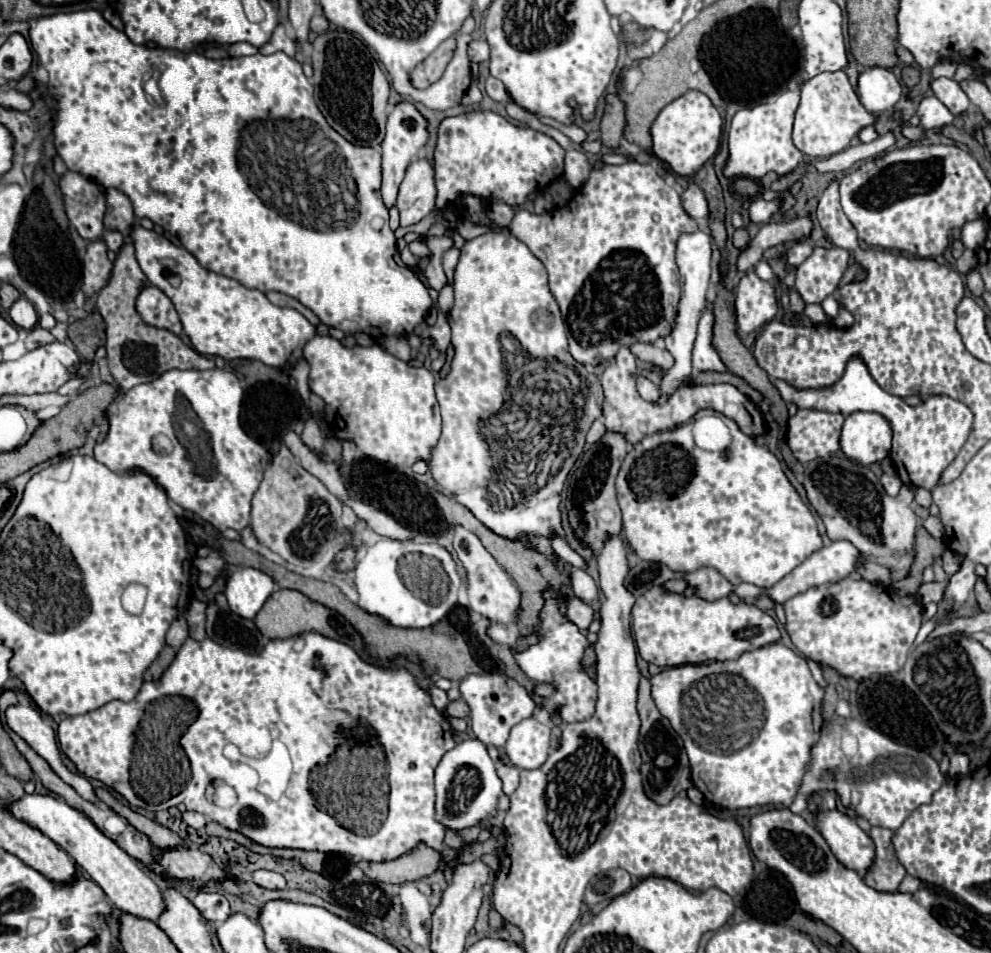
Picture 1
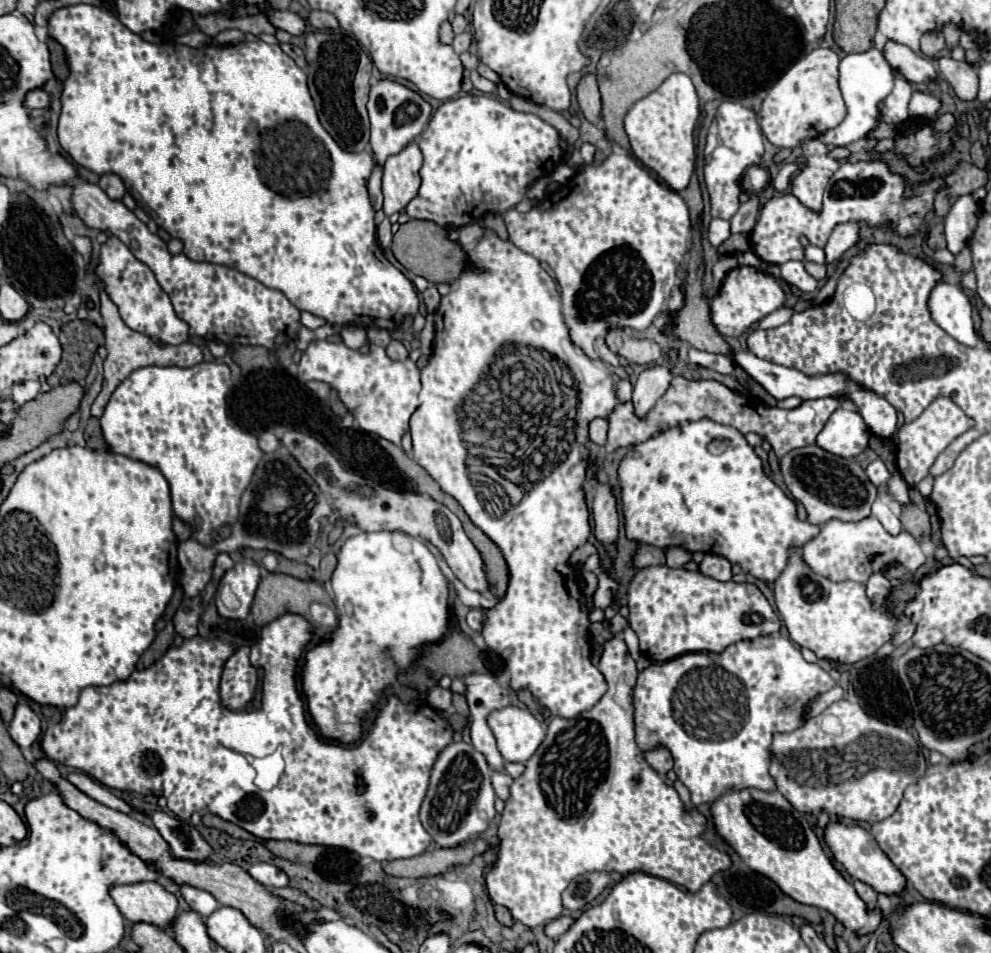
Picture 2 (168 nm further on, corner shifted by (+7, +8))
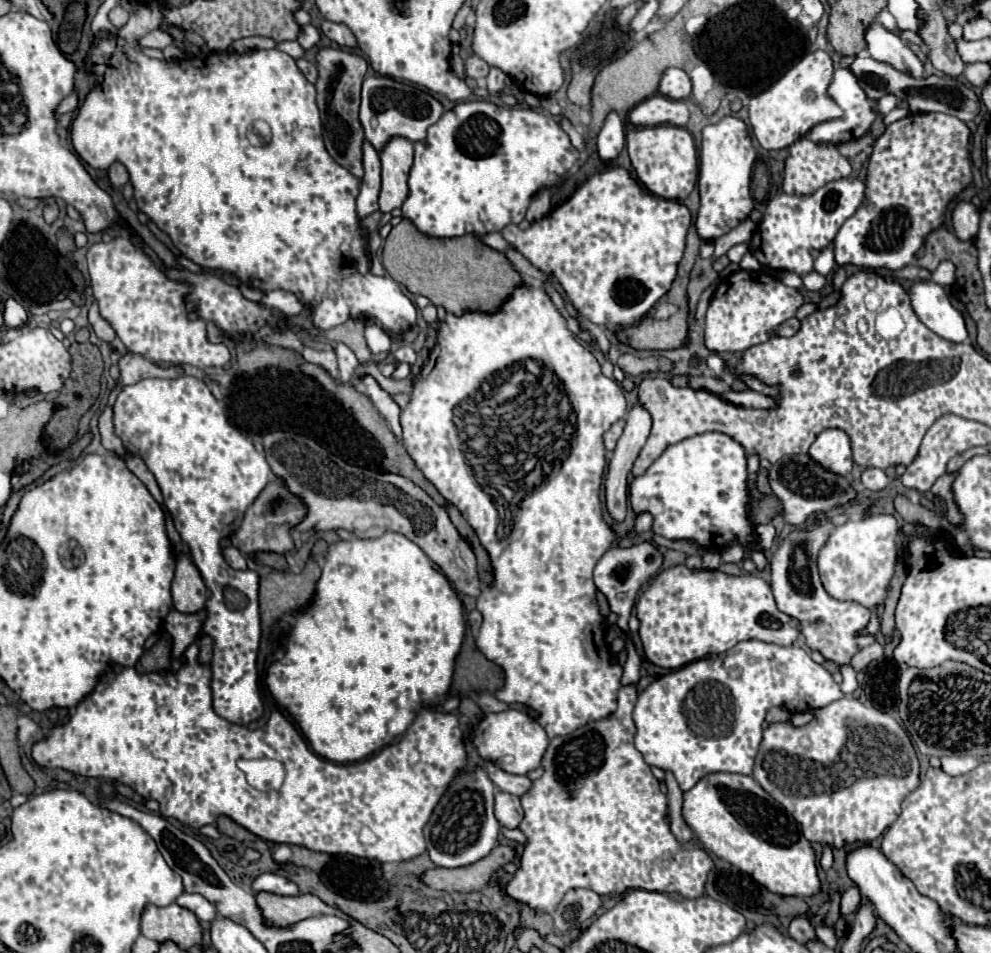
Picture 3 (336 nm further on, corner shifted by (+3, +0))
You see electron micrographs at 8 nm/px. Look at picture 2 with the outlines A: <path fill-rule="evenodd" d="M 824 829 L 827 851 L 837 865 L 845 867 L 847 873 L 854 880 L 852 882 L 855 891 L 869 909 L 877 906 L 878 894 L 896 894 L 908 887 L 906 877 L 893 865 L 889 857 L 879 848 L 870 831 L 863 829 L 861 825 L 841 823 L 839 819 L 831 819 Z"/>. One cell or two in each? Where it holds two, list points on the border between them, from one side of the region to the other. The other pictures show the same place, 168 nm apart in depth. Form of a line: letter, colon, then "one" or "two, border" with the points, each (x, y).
A: two, border (854, 880), (866, 882), (878, 893)

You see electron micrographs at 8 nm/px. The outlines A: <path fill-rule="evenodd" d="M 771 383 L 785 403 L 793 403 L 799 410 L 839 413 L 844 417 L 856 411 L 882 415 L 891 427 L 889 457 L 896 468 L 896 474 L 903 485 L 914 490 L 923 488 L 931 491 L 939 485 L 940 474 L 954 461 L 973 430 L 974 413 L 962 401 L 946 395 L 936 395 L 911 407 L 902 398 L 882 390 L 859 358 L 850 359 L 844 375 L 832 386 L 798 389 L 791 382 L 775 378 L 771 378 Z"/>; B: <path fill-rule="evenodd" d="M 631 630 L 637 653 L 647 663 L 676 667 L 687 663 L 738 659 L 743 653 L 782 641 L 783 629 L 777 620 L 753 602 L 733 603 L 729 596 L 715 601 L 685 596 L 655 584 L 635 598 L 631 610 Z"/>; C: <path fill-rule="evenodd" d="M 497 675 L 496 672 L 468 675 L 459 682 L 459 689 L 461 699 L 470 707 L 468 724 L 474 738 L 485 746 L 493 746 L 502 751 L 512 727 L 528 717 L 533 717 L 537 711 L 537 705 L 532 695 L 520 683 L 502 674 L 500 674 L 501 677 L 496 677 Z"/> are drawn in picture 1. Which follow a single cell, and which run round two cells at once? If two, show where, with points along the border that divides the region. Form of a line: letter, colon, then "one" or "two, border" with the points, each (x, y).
A: one
B: one
C: one

